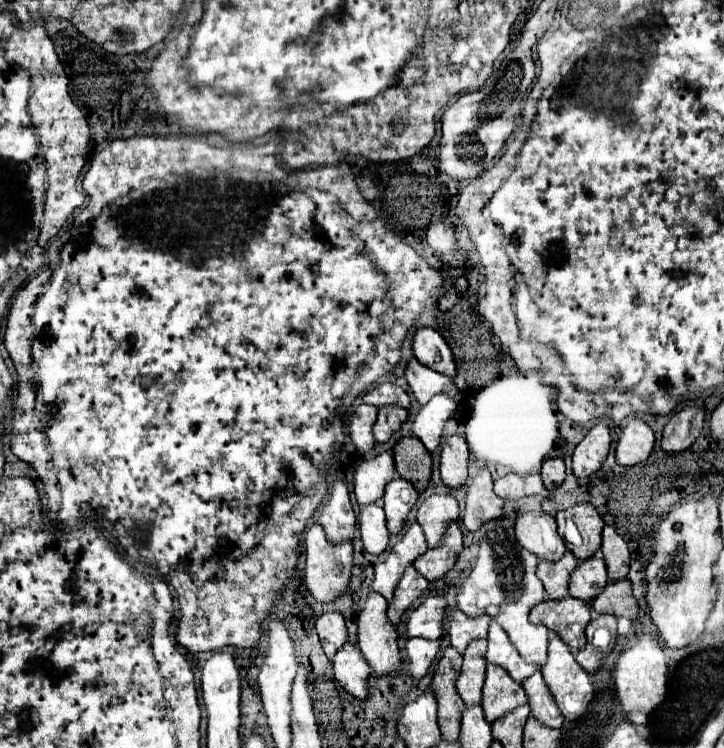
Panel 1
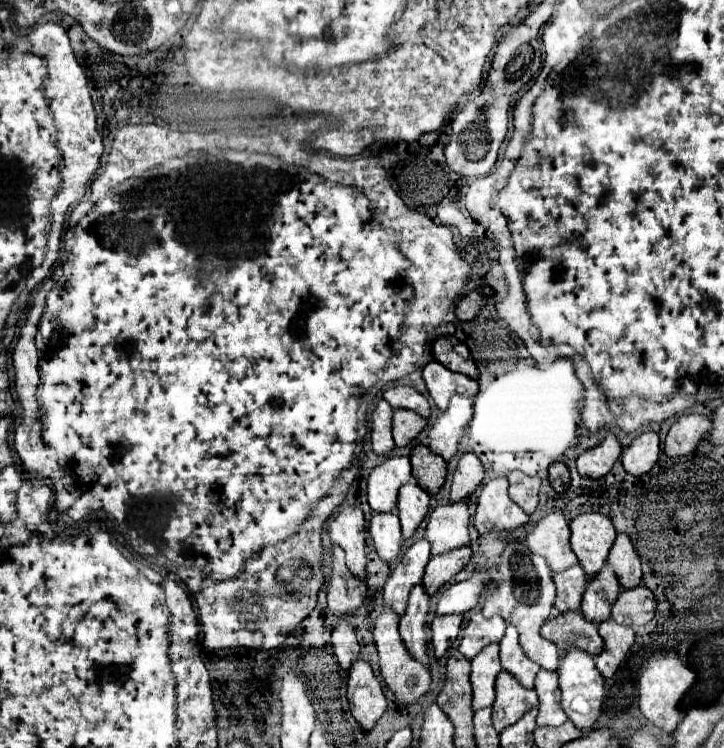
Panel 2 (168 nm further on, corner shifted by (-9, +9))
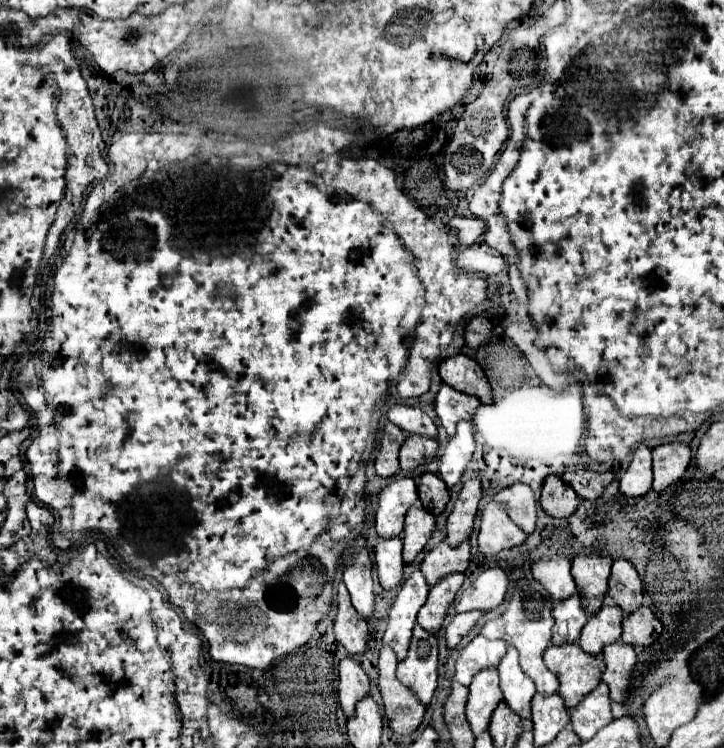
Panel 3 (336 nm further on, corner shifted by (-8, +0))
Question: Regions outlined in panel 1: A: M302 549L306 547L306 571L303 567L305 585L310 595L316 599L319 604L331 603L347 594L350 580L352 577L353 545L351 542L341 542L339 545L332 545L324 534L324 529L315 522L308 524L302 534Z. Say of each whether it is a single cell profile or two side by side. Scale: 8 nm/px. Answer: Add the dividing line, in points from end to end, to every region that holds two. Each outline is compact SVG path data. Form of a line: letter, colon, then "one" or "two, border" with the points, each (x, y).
A: one

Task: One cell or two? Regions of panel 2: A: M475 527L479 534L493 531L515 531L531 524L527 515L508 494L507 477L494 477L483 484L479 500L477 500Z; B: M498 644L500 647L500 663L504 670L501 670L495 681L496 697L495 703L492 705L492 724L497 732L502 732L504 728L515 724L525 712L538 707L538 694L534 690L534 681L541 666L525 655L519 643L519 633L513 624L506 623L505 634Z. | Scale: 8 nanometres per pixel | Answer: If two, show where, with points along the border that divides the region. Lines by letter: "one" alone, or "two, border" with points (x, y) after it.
A: one
B: two, border (504, 669), (526, 687), (533, 688)

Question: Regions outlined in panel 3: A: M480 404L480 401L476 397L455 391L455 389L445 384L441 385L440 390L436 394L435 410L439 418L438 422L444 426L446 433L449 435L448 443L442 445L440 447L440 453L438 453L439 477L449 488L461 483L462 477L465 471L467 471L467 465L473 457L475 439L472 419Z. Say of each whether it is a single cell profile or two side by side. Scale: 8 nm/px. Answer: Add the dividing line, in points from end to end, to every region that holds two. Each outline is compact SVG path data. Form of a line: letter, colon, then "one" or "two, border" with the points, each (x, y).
A: two, border (471, 422), (462, 421), (456, 427), (455, 434), (449, 437)

